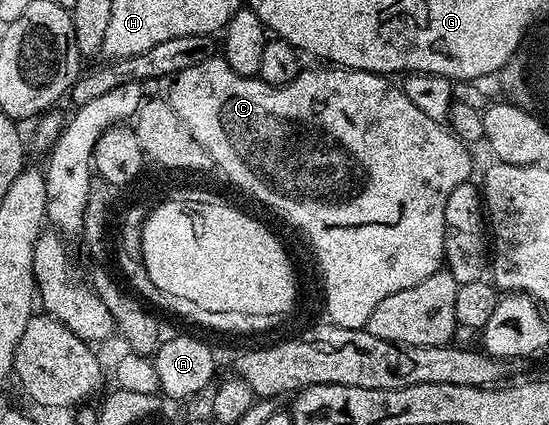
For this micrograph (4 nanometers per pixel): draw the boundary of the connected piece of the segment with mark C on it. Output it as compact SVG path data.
M213 57L198 65L190 65L190 69L182 69L171 80L172 88L166 92L172 111L194 133L194 141L206 149L213 164L233 183L241 187L248 195L253 195L260 203L265 203L272 211L277 211L292 227L297 227L308 238L310 246L316 250L316 259L320 262L320 279L324 282L324 307L328 310L327 318L342 329L364 329L370 321L370 313L378 309L381 301L386 301L390 293L402 293L402 289L410 289L418 285L418 281L426 281L435 271L441 270L444 260L444 231L446 223L446 199L458 185L469 182L472 175L472 155L467 146L461 143L444 123L434 121L406 97L399 86L396 87L391 78L375 75L369 71L350 71L347 67L316 65L313 71L301 70L290 85L271 87L259 77L239 75L230 69L223 57Z

